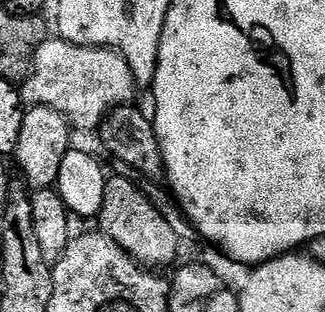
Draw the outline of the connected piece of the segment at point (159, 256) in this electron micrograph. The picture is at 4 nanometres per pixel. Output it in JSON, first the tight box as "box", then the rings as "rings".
{"box":[99,175,179,267],"rings":[[[116,175],[106,180],[99,224],[100,232],[115,239],[115,243],[119,243],[119,247],[123,247],[123,251],[127,251],[143,267],[169,265],[177,257],[179,242],[175,231],[171,231],[167,219],[159,215],[145,190],[137,186],[136,180]]]}

